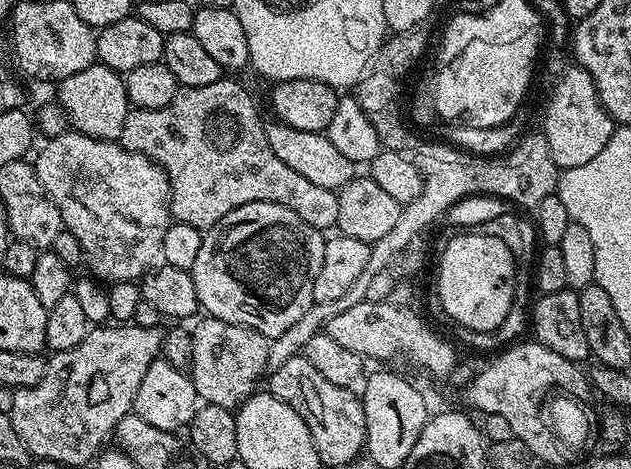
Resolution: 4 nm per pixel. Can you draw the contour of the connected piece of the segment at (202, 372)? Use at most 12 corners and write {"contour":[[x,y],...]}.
{"contour":[[207,316],[189,375],[203,404],[235,410],[267,372],[271,340]]}

